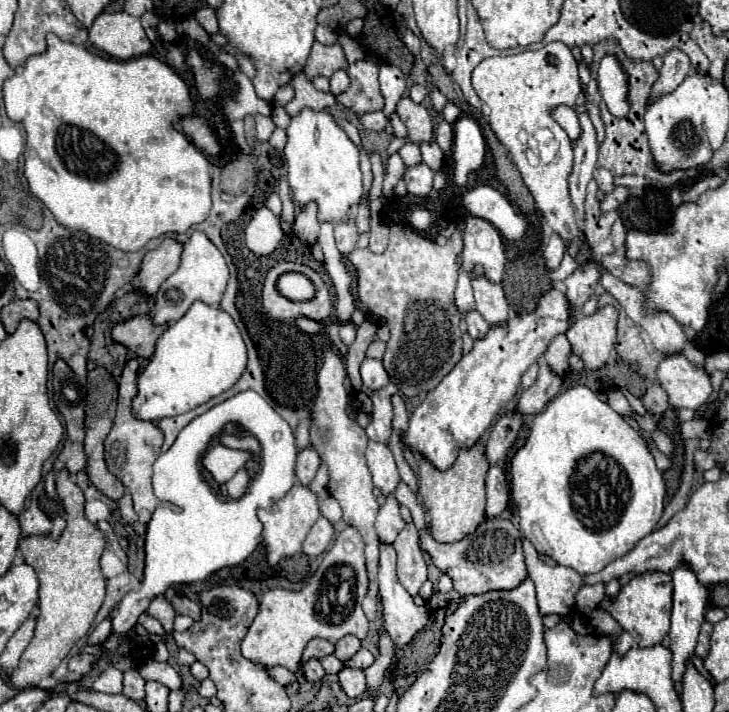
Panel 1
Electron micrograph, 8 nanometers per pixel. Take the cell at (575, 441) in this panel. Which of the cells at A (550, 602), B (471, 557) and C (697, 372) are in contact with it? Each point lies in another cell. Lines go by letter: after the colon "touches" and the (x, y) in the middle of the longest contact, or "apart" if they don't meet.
A: touches (571, 568)
B: touches (519, 530)
C: apart

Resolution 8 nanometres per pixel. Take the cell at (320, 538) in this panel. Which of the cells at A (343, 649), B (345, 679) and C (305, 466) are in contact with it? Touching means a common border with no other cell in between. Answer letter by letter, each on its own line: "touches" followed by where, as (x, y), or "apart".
A: apart
B: apart
C: apart

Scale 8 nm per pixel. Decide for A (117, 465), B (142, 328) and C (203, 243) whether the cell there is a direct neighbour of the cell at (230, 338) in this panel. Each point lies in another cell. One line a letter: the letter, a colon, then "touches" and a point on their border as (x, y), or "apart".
A: touches (134, 397)
B: touches (156, 341)
C: touches (190, 306)

